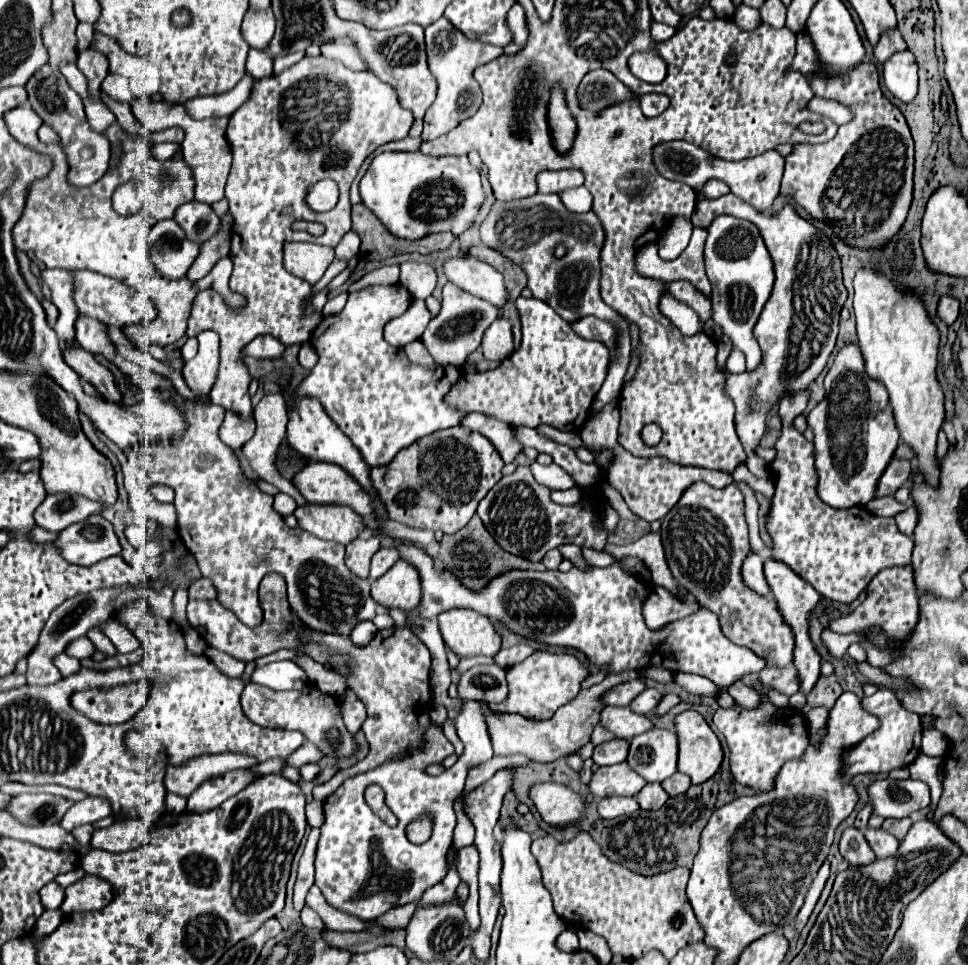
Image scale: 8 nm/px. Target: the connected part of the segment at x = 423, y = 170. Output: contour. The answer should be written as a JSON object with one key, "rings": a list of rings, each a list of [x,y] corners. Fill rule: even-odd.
{"rings":[[[383,152],[373,158],[367,174],[361,178],[363,204],[383,222],[383,226],[397,238],[421,240],[435,232],[453,232],[461,236],[475,224],[475,218],[485,202],[479,172],[471,166],[467,156],[425,156],[423,152]]]}

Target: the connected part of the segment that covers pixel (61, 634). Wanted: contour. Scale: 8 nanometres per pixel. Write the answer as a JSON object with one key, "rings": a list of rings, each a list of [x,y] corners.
{"rings":[[[121,586],[121,587],[128,587],[128,588],[101,588],[101,590],[93,590],[93,592],[87,592],[87,594],[79,594],[79,596],[73,596],[73,598],[71,598],[71,600],[65,600],[65,602],[63,602],[63,604],[61,604],[61,606],[59,606],[59,608],[55,608],[55,610],[53,610],[53,614],[51,614],[51,616],[49,616],[49,620],[47,620],[47,624],[45,624],[45,628],[43,628],[43,632],[41,632],[41,636],[39,636],[39,642],[37,642],[37,646],[35,646],[35,650],[33,650],[33,652],[31,652],[31,654],[29,654],[29,668],[27,668],[27,682],[29,682],[29,684],[37,684],[37,686],[45,686],[45,684],[55,684],[55,682],[57,682],[57,680],[61,680],[61,674],[59,674],[59,670],[57,670],[57,668],[55,668],[55,666],[53,666],[53,662],[51,662],[51,660],[53,660],[53,656],[55,656],[55,654],[59,654],[59,652],[63,652],[63,650],[65,650],[65,646],[67,646],[67,644],[69,644],[69,642],[71,642],[71,640],[75,640],[75,638],[81,638],[81,636],[85,636],[85,634],[87,634],[87,630],[89,630],[89,628],[93,628],[93,626],[99,626],[99,628],[101,628],[101,630],[103,630],[103,632],[105,632],[105,636],[107,636],[107,638],[109,638],[109,640],[111,640],[111,642],[113,642],[113,646],[115,646],[115,648],[117,648],[117,652],[121,653],[121,654],[125,654],[125,653],[130,653],[133,652],[133,650],[135,650],[135,646],[139,646],[139,640],[137,640],[137,638],[135,638],[135,636],[133,636],[133,634],[131,634],[131,632],[129,632],[129,630],[127,630],[127,628],[125,628],[125,626],[121,626],[121,624],[119,624],[119,622],[117,622],[117,616],[115,616],[115,614],[117,614],[117,610],[119,610],[119,608],[121,608],[121,606],[123,606],[123,604],[125,604],[125,602],[131,602],[131,600],[137,600],[137,598],[145,598],[145,600],[147,600],[147,602],[149,602],[149,604],[151,604],[151,608],[153,608],[153,610],[155,610],[155,612],[159,612],[159,614],[161,614],[161,616],[163,616],[163,608],[171,608],[173,610],[173,614],[174,614],[174,609],[173,609],[173,605],[172,605],[172,598],[171,598],[171,590],[167,589],[166,587],[160,589],[160,590],[155,590],[155,588],[152,587],[132,587],[132,586]]]}

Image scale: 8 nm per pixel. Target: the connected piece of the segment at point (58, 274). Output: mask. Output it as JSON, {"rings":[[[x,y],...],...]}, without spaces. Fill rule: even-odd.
{"rings":[[[43,270],[41,282],[47,284],[53,292],[53,304],[59,310],[59,316],[54,330],[60,342],[75,340],[75,328],[73,324],[79,316],[79,310],[75,308],[73,300],[73,274],[69,270]]]}

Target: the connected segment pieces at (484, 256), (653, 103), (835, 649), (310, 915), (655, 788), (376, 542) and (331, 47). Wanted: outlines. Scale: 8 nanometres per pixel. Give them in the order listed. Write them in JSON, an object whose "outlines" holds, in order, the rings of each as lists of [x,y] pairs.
{"outlines":[[[[485,244],[479,246],[471,246],[465,250],[465,254],[477,256],[477,260],[489,262],[491,266],[495,266],[495,270],[499,270],[505,276],[505,286],[509,290],[511,302],[519,298],[521,290],[527,286],[527,274],[523,272],[523,268],[519,268],[513,260],[507,260],[501,256],[501,252],[495,252],[493,248],[485,248]]],[[[645,94],[639,98],[641,102],[641,111],[647,117],[653,116],[656,112],[665,112],[667,106],[669,106],[669,98],[663,96],[663,94]]],[[[825,628],[823,630],[823,642],[827,644],[827,648],[829,648],[831,654],[835,654],[837,658],[841,658],[851,644],[863,642],[863,636],[855,636],[855,634],[835,634],[829,628]]],[[[305,906],[305,908],[301,910],[301,922],[303,922],[307,928],[319,928],[319,930],[323,930],[321,918],[319,918],[317,912],[315,912],[313,908],[309,908],[309,906]]],[[[647,784],[639,794],[637,802],[643,810],[659,810],[667,802],[669,794],[663,790],[661,784]]],[[[363,534],[355,538],[351,544],[347,544],[347,554],[345,554],[345,564],[347,568],[357,574],[359,578],[369,576],[369,562],[373,554],[381,548],[381,538],[373,534]]],[[[349,38],[327,40],[327,44],[321,44],[321,54],[327,58],[341,60],[351,70],[367,70],[367,64],[363,62],[359,50],[355,48],[355,42]]]]}

